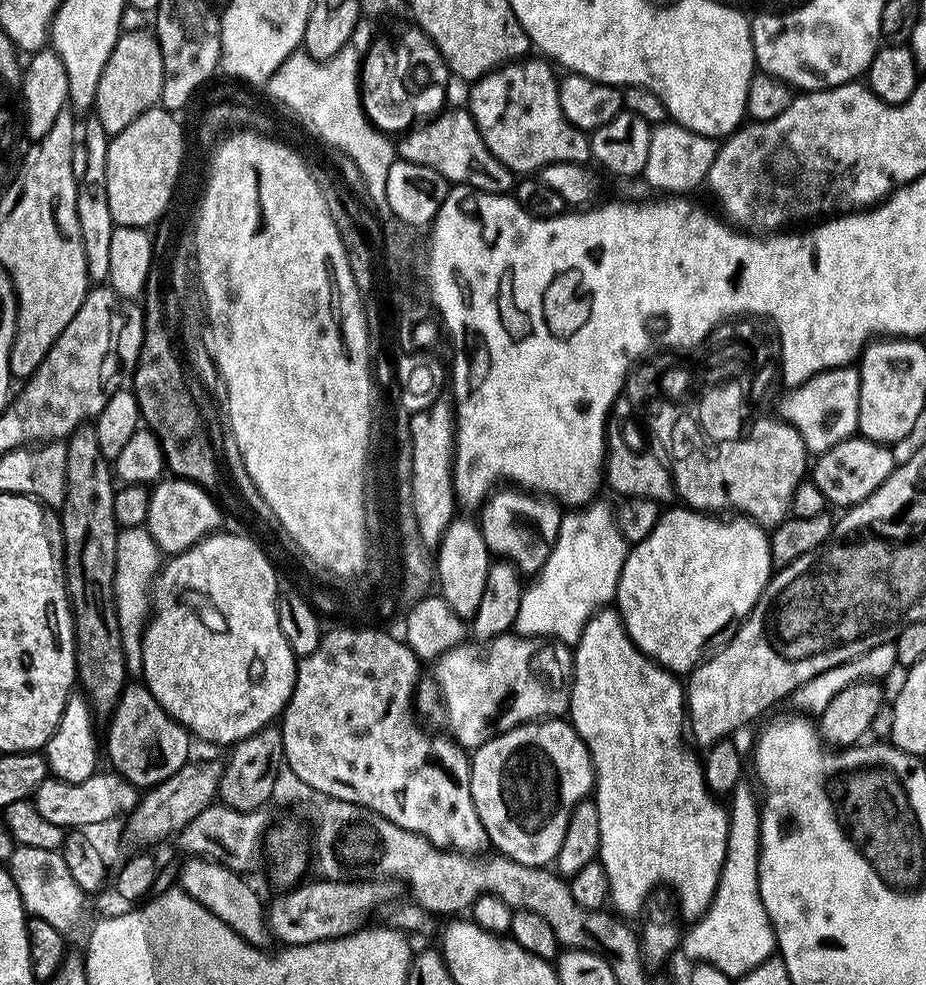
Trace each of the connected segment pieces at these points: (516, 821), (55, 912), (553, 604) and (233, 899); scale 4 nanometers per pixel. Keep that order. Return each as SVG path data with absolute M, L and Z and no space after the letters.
M545 718L527 724L519 724L516 728L498 733L493 740L488 740L481 748L475 749L470 756L470 767L472 770L470 774L470 794L474 798L474 810L488 835L489 845L499 855L509 856L511 860L517 860L519 864L525 864L531 868L543 868L551 865L562 846L562 838L566 838L566 826L570 822L570 814L574 810L574 806L579 800L585 799L594 788L592 755L588 752L587 746L582 742L582 738L577 734L576 729L564 718Z
M15 845L8 869L23 898L25 909L32 915L42 917L55 929L68 934L80 916L81 900L84 893L70 873L61 851L46 849L36 845Z
M595 499L584 509L567 511L560 520L550 558L537 573L536 582L520 596L515 631L521 636L553 638L569 646L580 639L586 622L615 599L618 578L630 545L618 530L612 506Z
M189 857L185 861L180 870L179 887L190 893L196 901L202 902L216 917L222 918L244 940L256 947L267 947L272 935L268 929L266 908L245 881L247 879L241 873L234 872L220 861L209 857Z

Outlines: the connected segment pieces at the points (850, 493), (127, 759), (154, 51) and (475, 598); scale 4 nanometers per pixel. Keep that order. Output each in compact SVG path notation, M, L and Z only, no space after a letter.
M849 438L835 444L829 452L819 453L815 457L810 468L810 479L818 486L818 490L822 490L829 505L837 504L840 510L847 510L870 498L870 494L874 494L874 490L878 490L878 486L890 478L898 463L898 457L892 452L895 451L886 444L876 444L863 438Z
M143 683L125 687L120 700L116 703L115 712L111 713L112 725L108 728L108 752L112 755L115 771L137 789L147 790L154 784L161 784L170 774L177 772L184 764L189 763L188 740L189 733L179 720L175 720L168 712L153 698L151 692Z
M128 30L120 36L102 70L94 105L94 118L109 137L117 136L134 118L160 104L164 85L162 50L155 35L148 30Z
M453 519L452 525L439 542L435 553L435 575L438 577L438 592L444 597L454 614L471 618L475 616L486 590L486 578L490 567L490 553L475 519Z

